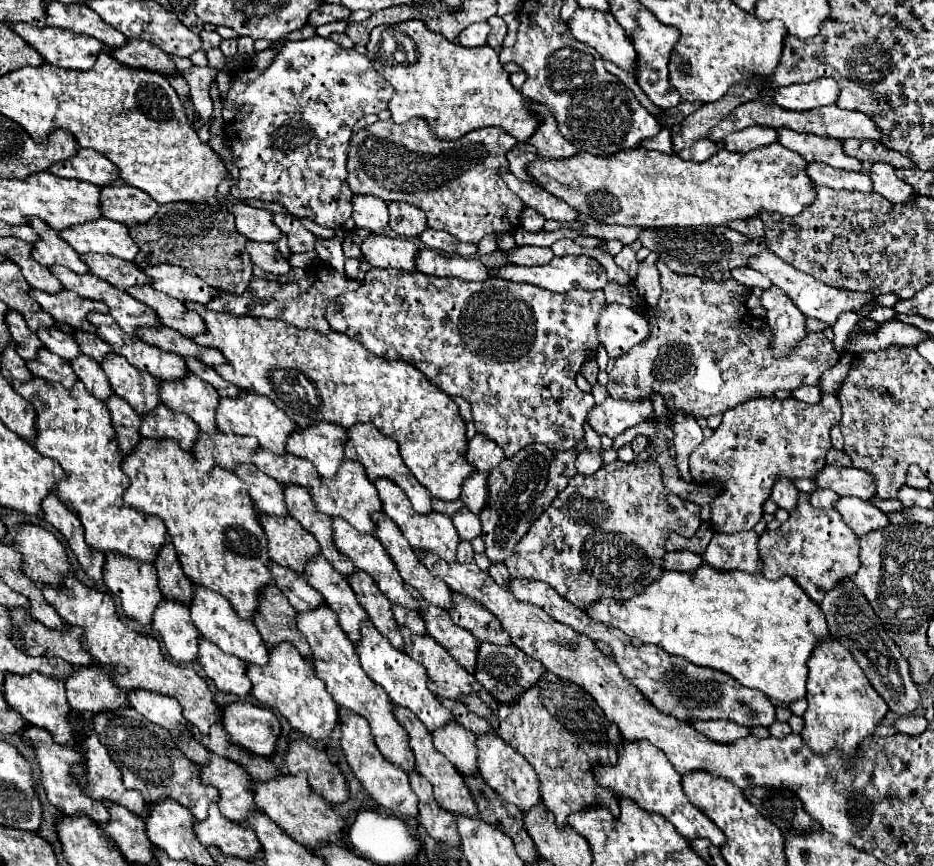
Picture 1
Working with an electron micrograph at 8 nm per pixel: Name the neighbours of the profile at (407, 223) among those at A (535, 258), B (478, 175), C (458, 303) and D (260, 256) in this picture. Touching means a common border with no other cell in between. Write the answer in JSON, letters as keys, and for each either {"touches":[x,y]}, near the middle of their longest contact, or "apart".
{"A":"apart","B":{"touches":[413,205]},"C":"apart","D":"apart"}

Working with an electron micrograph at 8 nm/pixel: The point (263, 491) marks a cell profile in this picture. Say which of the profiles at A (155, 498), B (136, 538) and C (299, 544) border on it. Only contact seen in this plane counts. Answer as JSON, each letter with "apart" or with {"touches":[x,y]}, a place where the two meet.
{"A":{"touches":[248,492]},"B":"apart","C":{"touches":[274,515]}}

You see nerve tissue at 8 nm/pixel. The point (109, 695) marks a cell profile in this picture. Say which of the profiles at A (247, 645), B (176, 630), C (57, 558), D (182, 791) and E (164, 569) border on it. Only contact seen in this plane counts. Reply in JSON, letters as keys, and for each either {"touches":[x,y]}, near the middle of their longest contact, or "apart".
{"A":"apart","B":"apart","C":"apart","D":{"touches":[108,710]},"E":"apart"}

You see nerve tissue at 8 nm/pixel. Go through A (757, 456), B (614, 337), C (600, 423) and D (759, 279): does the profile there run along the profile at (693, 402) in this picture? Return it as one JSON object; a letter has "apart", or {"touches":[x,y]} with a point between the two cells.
{"A":{"touches":[747,401]},"B":{"touches":[640,342]},"C":{"touches":[629,399]},"D":{"touches":[740,282]}}

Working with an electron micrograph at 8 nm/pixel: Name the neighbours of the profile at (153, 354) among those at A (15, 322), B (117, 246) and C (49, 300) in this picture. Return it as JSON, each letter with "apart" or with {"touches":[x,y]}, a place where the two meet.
{"A":"apart","B":"apart","C":{"touches":[90,321]}}

